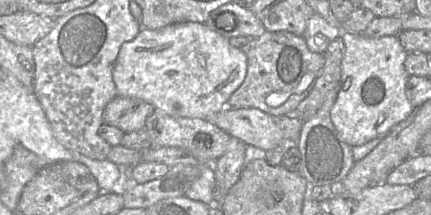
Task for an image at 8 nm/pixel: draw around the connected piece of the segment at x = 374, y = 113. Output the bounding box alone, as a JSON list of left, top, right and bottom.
[330,32,415,147]

